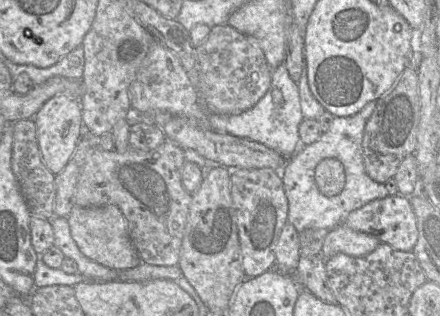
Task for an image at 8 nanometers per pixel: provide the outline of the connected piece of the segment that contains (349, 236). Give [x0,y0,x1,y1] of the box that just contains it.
[322,224,379,261]

